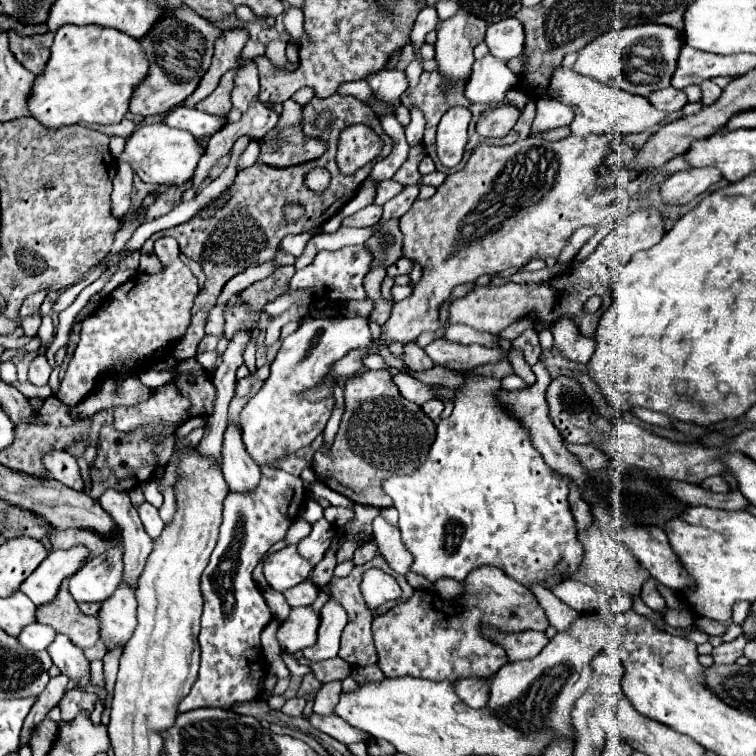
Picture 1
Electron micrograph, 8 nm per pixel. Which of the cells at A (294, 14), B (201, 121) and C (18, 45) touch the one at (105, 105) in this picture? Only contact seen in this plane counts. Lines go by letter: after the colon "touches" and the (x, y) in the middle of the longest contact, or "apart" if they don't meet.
A: apart
B: apart
C: touches (48, 57)

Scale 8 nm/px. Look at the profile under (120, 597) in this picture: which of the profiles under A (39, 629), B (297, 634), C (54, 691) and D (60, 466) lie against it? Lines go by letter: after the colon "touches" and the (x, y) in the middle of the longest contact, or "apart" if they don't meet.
A: apart
B: apart
C: apart
D: apart

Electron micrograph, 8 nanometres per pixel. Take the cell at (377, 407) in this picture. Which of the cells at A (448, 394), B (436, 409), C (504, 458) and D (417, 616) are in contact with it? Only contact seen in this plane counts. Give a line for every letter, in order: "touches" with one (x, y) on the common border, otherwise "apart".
A: touches (403, 395)
B: touches (425, 414)
C: touches (409, 472)
D: apart

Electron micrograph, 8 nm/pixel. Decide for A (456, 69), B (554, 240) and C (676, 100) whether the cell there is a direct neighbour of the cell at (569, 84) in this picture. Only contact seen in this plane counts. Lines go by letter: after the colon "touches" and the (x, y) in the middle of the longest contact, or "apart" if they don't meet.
A: apart
B: touches (594, 134)
C: touches (656, 107)

